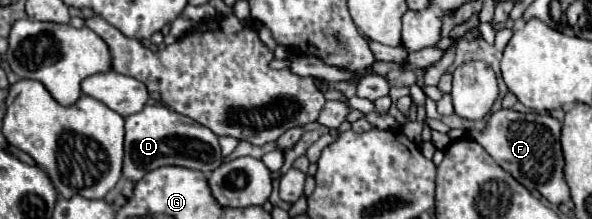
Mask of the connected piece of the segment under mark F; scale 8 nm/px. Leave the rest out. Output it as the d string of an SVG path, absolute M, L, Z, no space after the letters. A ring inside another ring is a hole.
M499 109L487 121L483 131L469 131L469 135L529 191L539 191L549 203L563 203L569 199L569 187L563 181L563 155L559 145L561 125L551 115L517 113L513 109Z

